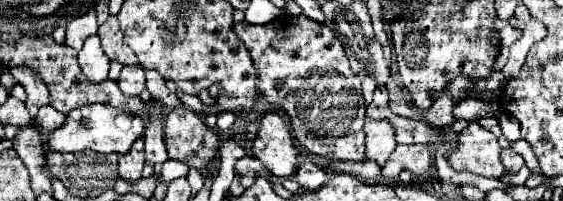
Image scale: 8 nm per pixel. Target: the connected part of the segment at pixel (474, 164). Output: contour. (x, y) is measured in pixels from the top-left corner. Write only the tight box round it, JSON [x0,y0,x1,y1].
[449,122,505,178]

